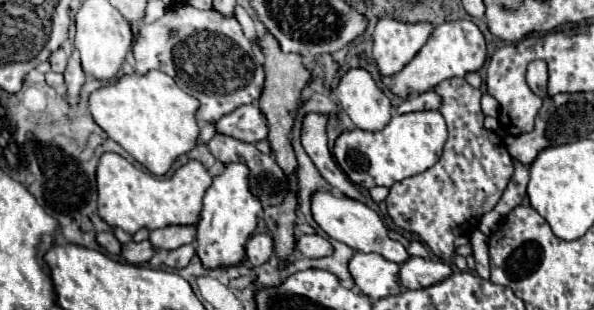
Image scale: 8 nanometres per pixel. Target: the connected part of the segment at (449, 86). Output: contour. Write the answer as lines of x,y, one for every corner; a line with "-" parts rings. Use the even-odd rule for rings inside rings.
453,77
433,89
441,99
439,113
443,115
449,139
439,161
427,171
403,179
389,189
385,199
387,213
397,227
415,233
441,261
449,261
455,253
455,237
471,235
485,213
489,213
501,199
513,177
513,161
501,137
483,127
483,111
479,105
481,91
471,87
465,79

